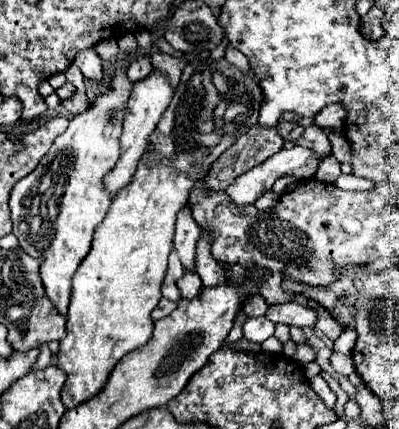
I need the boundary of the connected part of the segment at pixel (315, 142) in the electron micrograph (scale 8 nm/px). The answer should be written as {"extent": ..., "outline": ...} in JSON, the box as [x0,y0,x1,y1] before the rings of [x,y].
{"extent":[295,124,331,158],"outline":[[[315,124],[307,126],[305,132],[303,132],[303,136],[301,136],[295,144],[305,146],[305,148],[311,148],[311,150],[317,152],[321,158],[325,158],[325,156],[331,154],[331,142],[327,140],[325,132],[323,132],[321,128],[317,128]]]}

